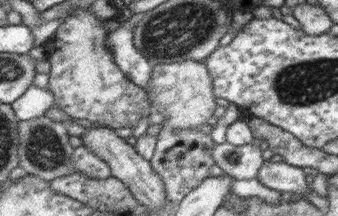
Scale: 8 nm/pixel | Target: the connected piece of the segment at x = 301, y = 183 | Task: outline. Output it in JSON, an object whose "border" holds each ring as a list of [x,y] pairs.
{"border":[[[284,162],[262,163],[256,178],[270,189],[275,189],[283,195],[297,193],[303,199],[306,193],[312,193],[312,186],[308,185],[306,176],[309,171]]]}

